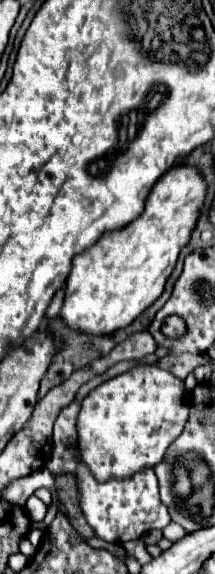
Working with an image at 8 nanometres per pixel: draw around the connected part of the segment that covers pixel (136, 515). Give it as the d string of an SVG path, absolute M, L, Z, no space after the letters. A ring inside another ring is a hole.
M80 463L76 475L80 481L80 493L82 493L80 505L82 505L84 517L100 539L120 545L130 539L140 539L140 535L144 535L146 531L164 529L170 523L168 511L164 509L158 497L158 481L152 469L148 469L148 473L138 473L128 481L96 483L96 479Z

